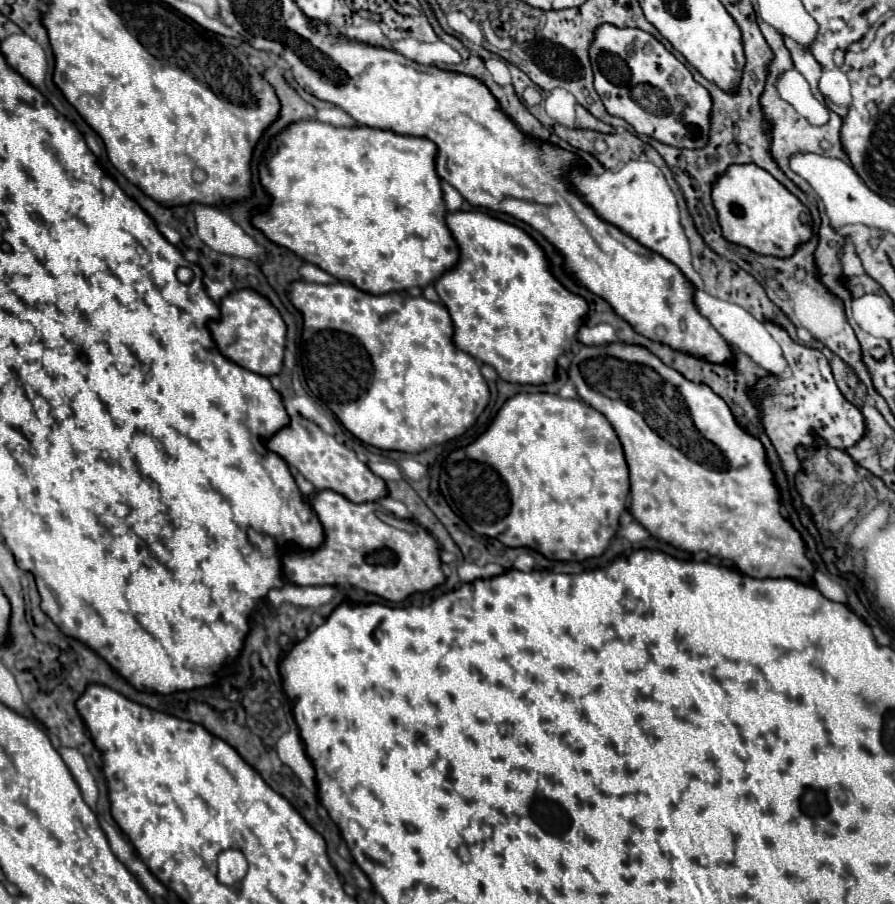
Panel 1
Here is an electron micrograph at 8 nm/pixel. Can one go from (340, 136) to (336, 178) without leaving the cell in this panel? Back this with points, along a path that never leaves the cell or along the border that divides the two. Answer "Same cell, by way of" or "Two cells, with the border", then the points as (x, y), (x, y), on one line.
Same cell, by way of (325, 158), (325, 171)

